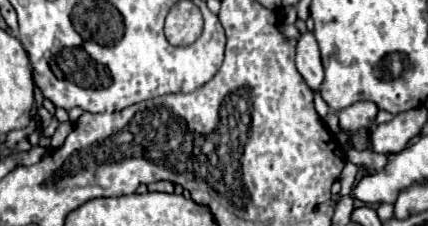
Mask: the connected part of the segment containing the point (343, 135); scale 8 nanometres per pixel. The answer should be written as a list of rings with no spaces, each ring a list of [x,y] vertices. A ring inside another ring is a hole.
[[[371,101],[355,103],[343,111],[339,111],[339,133],[337,141],[343,145],[349,141],[349,137],[359,129],[369,129],[377,117],[379,109]]]

